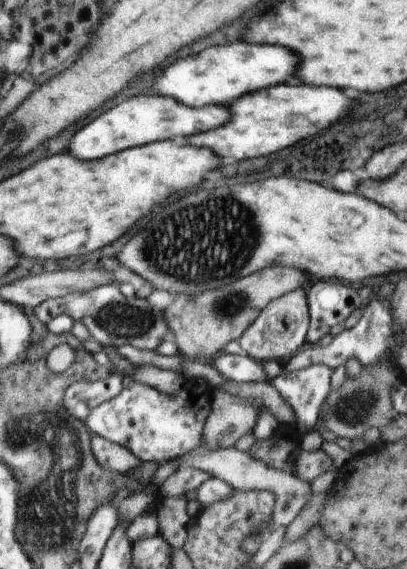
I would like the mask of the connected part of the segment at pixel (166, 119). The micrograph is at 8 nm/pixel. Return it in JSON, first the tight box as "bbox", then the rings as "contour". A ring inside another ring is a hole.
{"bbox":[69,96,230,160],"contour":[[[133,96],[131,100],[125,100],[117,104],[115,108],[103,112],[99,118],[89,122],[85,128],[81,128],[69,148],[71,152],[81,160],[95,160],[103,158],[107,154],[115,154],[133,146],[143,146],[157,140],[169,140],[169,138],[183,138],[204,133],[223,126],[230,121],[230,110],[225,105],[210,104],[204,107],[190,107],[181,104],[173,98],[165,96]]]}

